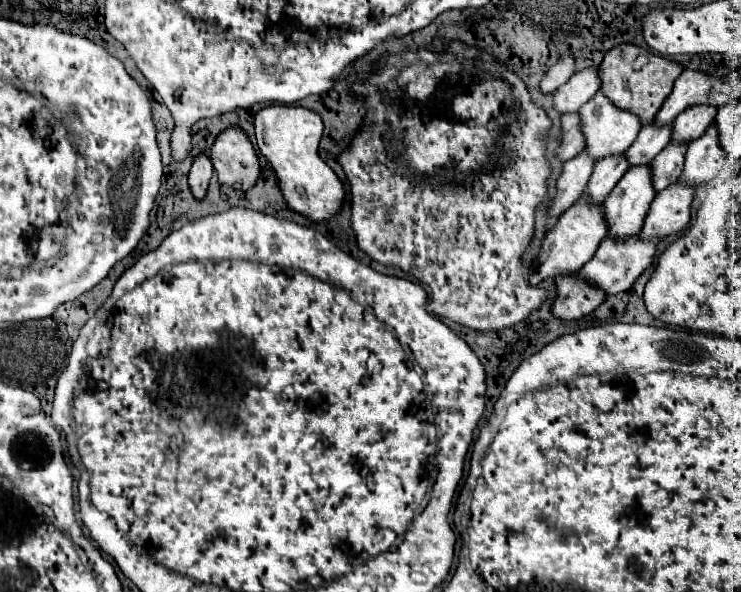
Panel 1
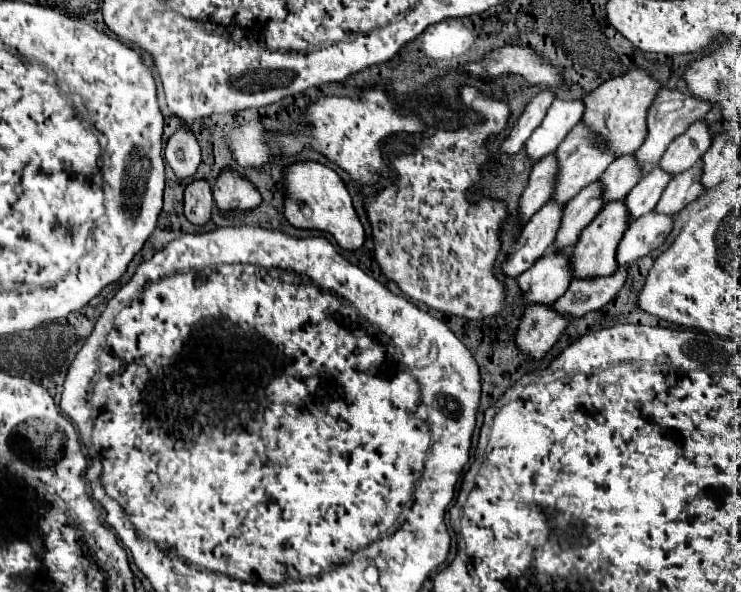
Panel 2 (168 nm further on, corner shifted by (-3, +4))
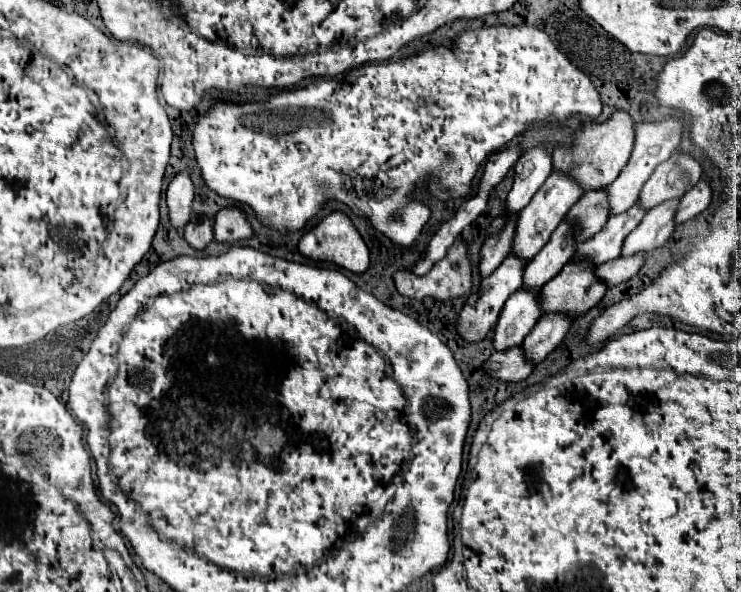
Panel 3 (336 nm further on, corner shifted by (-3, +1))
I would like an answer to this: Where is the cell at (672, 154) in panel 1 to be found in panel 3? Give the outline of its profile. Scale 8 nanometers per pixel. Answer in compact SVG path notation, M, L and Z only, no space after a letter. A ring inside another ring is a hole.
M636 201L628 211L610 217L600 233L596 233L590 241L578 245L578 255L574 255L574 259L590 257L596 265L602 265L618 257L622 253L622 243L626 235L632 229L636 229L636 225L642 221L644 215L646 215L646 207L642 207L642 203Z

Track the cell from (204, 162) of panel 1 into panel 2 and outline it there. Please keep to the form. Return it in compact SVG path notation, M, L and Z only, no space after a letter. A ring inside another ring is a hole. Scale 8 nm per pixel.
M192 182L186 186L184 192L184 216L196 224L204 226L210 220L214 206L214 198L210 192L208 182Z

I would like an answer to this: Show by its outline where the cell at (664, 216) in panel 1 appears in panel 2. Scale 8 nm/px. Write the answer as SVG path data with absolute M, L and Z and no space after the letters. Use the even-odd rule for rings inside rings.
M650 212L632 222L626 234L622 236L622 242L618 244L618 266L628 266L658 248L670 234L672 220L674 216L666 218L658 216L656 212Z

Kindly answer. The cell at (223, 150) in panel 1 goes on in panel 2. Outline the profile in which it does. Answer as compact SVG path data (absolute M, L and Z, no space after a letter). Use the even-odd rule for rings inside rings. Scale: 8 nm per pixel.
M224 170L220 174L220 178L214 184L212 196L220 214L250 212L262 202L256 186L232 170Z

